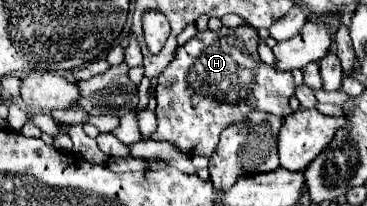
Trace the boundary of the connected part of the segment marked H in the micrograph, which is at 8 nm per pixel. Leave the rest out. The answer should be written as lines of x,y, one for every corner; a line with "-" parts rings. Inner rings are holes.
248,24
238,26
236,30
232,28
220,28
218,32
206,30
198,32
190,42
178,48
176,58
170,62
170,66
160,74
158,86
156,86
156,118
158,118
158,130
152,136
154,140
166,140
174,146
178,146
184,154
188,156
210,156
214,148
218,146
218,136
220,132
236,122
246,118
246,108
252,110
266,110
270,114
278,116
288,116
292,112
288,100
294,94
294,80
290,72
278,72
276,68
264,64
258,56
258,32
250,28

